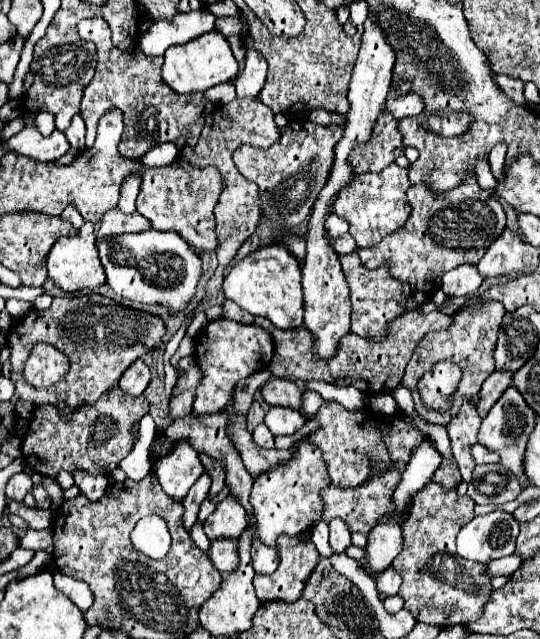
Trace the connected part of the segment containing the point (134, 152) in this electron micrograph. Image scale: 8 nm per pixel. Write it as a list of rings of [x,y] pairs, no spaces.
[[[84,18],[78,22],[78,34],[84,40],[92,40],[98,52],[98,64],[92,82],[86,86],[80,106],[80,116],[86,124],[85,146],[91,148],[95,141],[98,118],[110,110],[120,108],[124,112],[124,134],[118,146],[124,158],[144,156],[152,146],[162,142],[174,142],[178,148],[194,146],[204,128],[206,112],[212,108],[204,94],[198,100],[190,100],[190,94],[176,94],[162,84],[162,56],[150,58],[140,48],[118,50],[112,46],[112,32],[104,18]]]

